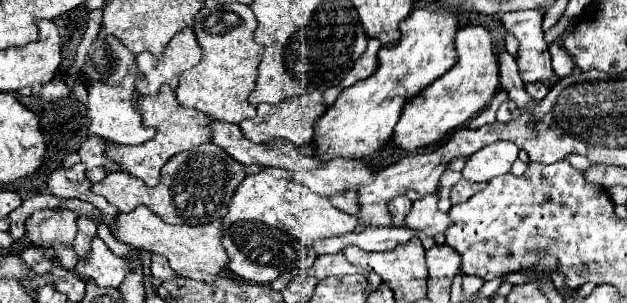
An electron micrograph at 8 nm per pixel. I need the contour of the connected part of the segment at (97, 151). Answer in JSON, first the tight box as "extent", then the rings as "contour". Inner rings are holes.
{"extent":[78,136,112,170],"contour":[[[96,136],[86,138],[86,142],[78,150],[78,156],[80,156],[80,162],[88,170],[92,170],[96,166],[102,166],[102,168],[110,170],[110,166],[112,166],[104,160],[104,142],[102,142],[102,138],[96,138]]]}

